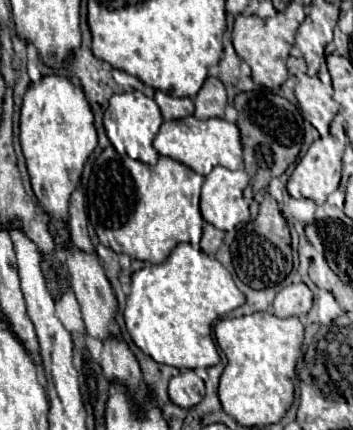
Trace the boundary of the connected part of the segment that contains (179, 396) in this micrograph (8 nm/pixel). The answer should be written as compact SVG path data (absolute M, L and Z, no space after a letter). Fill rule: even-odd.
M194 370L180 372L170 380L168 394L174 404L182 408L192 408L204 398L204 382L200 376L196 376Z

